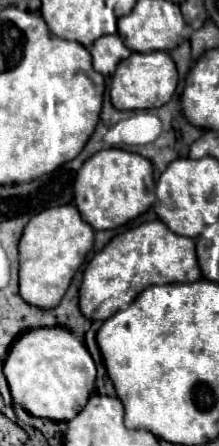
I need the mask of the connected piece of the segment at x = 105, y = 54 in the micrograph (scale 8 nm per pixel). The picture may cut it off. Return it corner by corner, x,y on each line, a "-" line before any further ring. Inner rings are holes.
112,34
112,36
102,36
98,38
92,48
90,48
90,54
92,54
92,62
94,62
94,70
104,74
104,76
112,76
118,62
122,62
124,58
128,58
132,52
122,44
120,36
118,34

